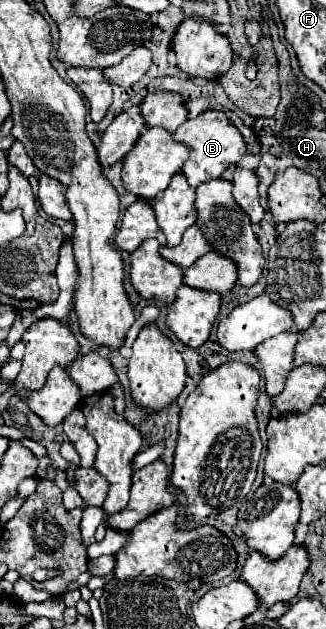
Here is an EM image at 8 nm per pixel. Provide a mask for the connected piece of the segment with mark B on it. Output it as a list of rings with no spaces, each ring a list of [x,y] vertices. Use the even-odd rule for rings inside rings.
[[[204,111],[198,117],[184,121],[176,129],[174,141],[182,143],[190,149],[190,157],[184,161],[180,171],[186,177],[188,185],[192,185],[192,187],[218,179],[224,173],[224,169],[228,169],[230,165],[236,165],[246,155],[246,143],[242,139],[240,131],[226,119],[226,115],[222,111]]]

